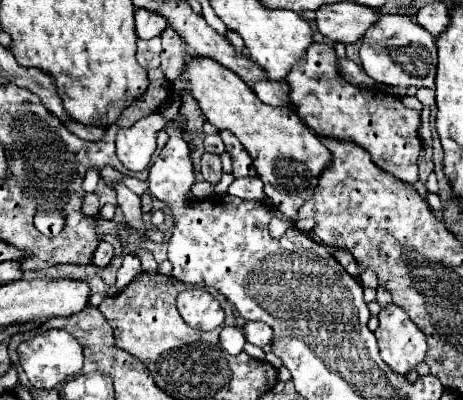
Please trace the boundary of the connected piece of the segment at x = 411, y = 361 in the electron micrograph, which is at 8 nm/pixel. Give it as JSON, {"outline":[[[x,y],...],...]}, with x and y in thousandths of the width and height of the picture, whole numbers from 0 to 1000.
{"outline":[[[855,760],[825,770],[816,800],[821,815],[808,835],[821,860],[821,890],[851,930],[877,940],[916,905],[920,835]]]}

